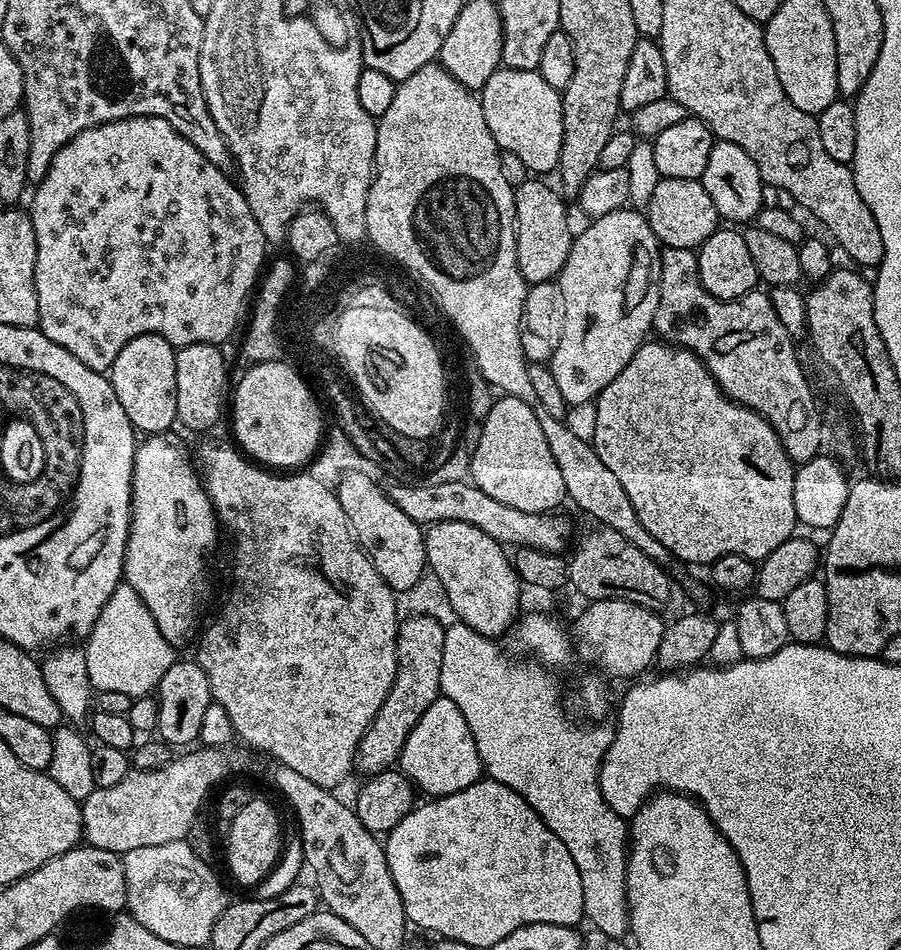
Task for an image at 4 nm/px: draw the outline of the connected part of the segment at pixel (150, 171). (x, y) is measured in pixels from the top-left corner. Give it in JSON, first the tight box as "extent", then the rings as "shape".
{"extent":[30,116,266,373],"shape":[[[127,116],[124,120],[82,130],[82,134],[58,149],[54,160],[50,162],[48,173],[38,181],[35,188],[30,215],[36,239],[34,290],[38,294],[38,327],[42,334],[46,334],[46,338],[50,338],[50,342],[58,342],[62,350],[70,350],[70,354],[74,354],[78,362],[90,366],[90,370],[107,373],[114,358],[118,358],[122,351],[122,346],[126,346],[130,338],[138,338],[142,334],[158,334],[166,338],[166,342],[170,342],[175,349],[191,344],[220,344],[234,328],[238,316],[246,312],[244,299],[248,291],[250,296],[257,287],[266,264],[266,241],[262,230],[258,222],[254,222],[254,214],[250,214],[250,206],[233,177],[218,170],[214,162],[206,162],[204,155],[160,116]]]}

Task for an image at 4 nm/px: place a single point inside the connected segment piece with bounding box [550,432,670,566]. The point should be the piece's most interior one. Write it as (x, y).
(591, 484)

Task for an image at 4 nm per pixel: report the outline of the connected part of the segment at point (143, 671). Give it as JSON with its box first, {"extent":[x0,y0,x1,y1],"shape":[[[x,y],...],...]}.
{"extent":[83,582,178,698],"shape":[[[121,582],[114,594],[110,594],[106,606],[102,606],[83,650],[86,670],[96,692],[114,690],[130,694],[133,698],[155,693],[162,674],[166,674],[178,658],[177,649],[162,638],[162,630],[158,630],[154,614],[150,614],[146,602],[138,598],[138,590],[127,582]]]}

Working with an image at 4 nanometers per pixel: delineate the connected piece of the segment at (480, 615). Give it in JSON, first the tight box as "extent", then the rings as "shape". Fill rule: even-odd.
{"extent":[424,520,522,638],"shape":[[[451,520],[431,525],[424,532],[424,549],[428,555],[427,567],[444,585],[461,625],[489,638],[500,638],[496,636],[513,627],[521,611],[522,581],[512,567],[509,553],[504,553],[505,545],[494,542],[490,534],[482,534],[470,522]]]}

